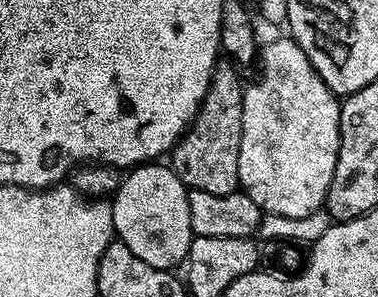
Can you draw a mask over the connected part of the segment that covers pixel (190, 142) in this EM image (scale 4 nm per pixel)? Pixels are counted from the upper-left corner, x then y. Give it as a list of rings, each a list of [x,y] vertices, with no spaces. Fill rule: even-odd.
[[[228,68],[214,69],[192,125],[181,134],[181,140],[171,150],[171,167],[186,189],[207,191],[220,197],[238,192],[239,143],[243,131],[243,81],[237,78],[236,68]]]

